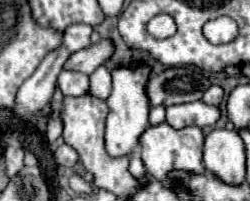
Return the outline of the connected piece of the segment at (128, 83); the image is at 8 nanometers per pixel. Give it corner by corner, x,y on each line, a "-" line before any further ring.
135,62
131,66
119,66
113,70
113,90
107,98
109,116
107,116
107,130
105,130
105,148
111,156
125,156
137,148
137,138
143,134
145,126
149,126
149,96
147,96
147,82
149,82
151,66
145,62

